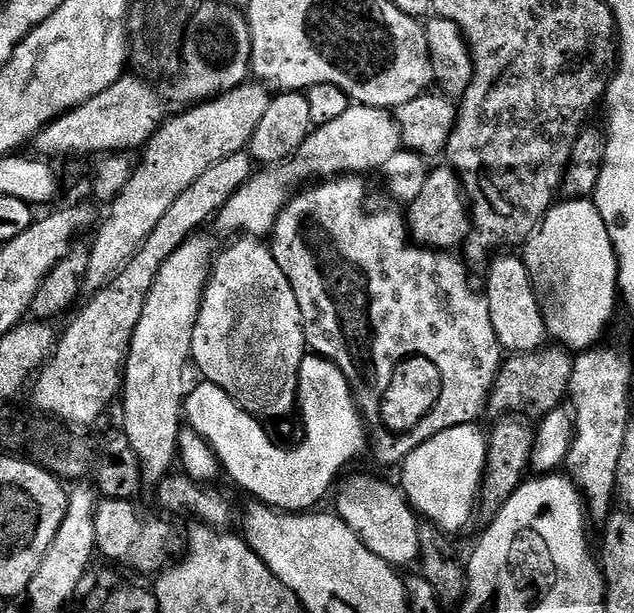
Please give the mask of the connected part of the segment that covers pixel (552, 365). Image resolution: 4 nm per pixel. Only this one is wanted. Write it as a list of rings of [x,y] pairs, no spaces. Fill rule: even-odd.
[[[546,347],[536,353],[519,353],[502,364],[489,396],[488,412],[500,419],[506,415],[528,415],[540,419],[566,404],[574,354],[564,347]]]

